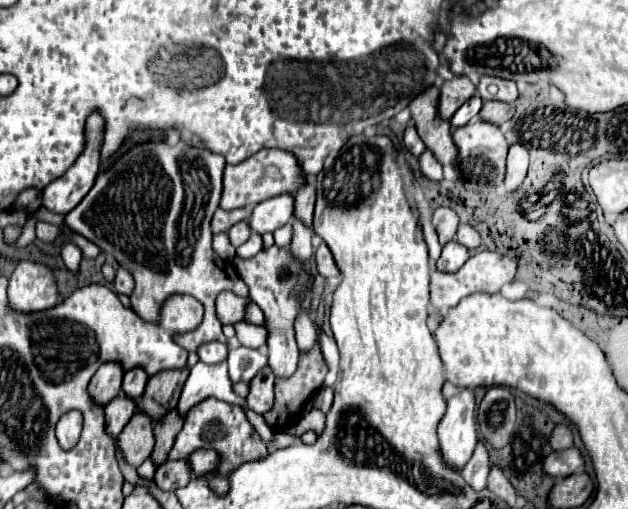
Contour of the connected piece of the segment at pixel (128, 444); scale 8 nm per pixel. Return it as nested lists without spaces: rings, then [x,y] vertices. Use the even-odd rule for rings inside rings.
[[[134,413],[134,417],[128,421],[128,425],[118,437],[118,449],[124,461],[132,467],[138,467],[150,457],[152,447],[154,447],[152,419],[144,413]]]

